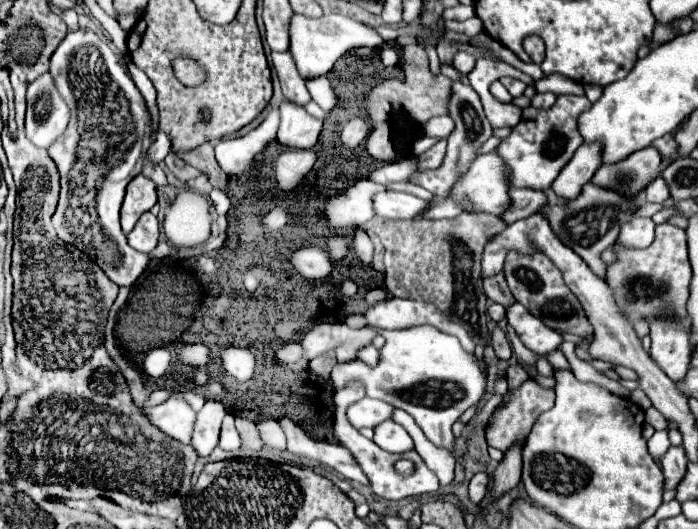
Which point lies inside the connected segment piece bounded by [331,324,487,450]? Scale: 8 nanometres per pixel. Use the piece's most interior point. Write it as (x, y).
(424, 371)

